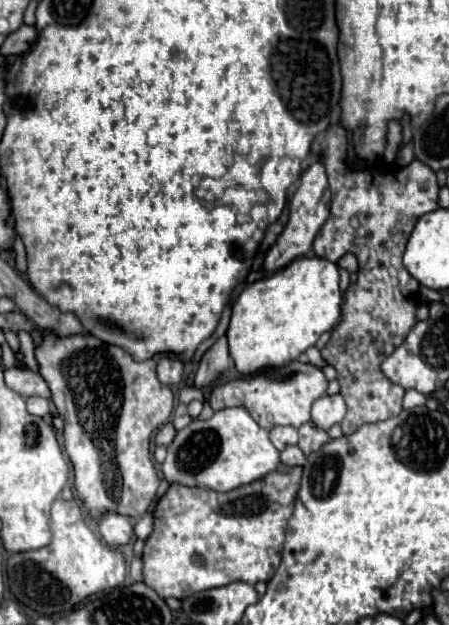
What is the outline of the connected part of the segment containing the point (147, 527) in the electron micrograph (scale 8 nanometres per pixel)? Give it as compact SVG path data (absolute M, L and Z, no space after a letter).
M145 513L137 523L135 523L135 535L139 539L147 539L151 535L151 529L153 529L153 515L151 513Z

